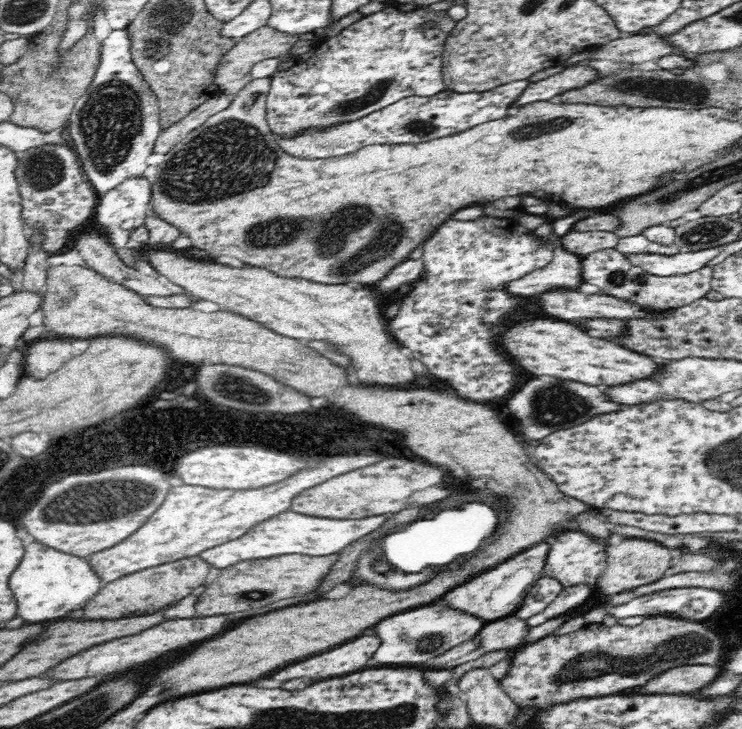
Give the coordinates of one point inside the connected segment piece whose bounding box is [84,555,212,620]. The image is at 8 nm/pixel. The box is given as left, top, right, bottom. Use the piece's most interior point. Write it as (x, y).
(151, 589)

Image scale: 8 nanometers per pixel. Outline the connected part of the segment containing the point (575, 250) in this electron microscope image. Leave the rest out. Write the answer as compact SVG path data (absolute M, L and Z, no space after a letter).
M569 230L561 236L562 247L581 258L606 249L614 249L620 237L609 231Z

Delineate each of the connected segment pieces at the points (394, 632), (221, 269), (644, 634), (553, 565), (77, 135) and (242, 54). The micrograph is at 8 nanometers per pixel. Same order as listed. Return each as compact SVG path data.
M440 604L402 612L376 624L374 632L376 636L380 636L382 646L378 648L376 656L372 656L372 660L376 660L380 666L384 664L390 666L390 662L402 662L404 667L424 663L444 655L444 652L448 652L458 644L475 639L486 624L488 622L478 616L464 614L450 606Z
M148 248L146 249L146 254L148 255L149 263L156 271L165 276L165 278L169 282L174 282L177 286L184 288L186 293L190 293L196 299L204 299L210 300L212 302L216 302L219 304L224 310L229 310L230 312L239 314L240 316L245 316L250 320L255 320L259 322L262 326L269 328L274 331L276 334L280 334L282 336L287 336L288 338L298 339L302 342L308 342L309 340L324 340L328 344L331 344L333 348L335 348L340 354L345 354L348 356L350 362L356 366L356 368L360 368L360 374L368 374L370 372L370 380L372 380L372 386L404 386L406 382L414 382L416 380L416 374L412 371L412 358L407 354L404 348L400 348L398 343L394 341L394 339L390 338L390 331L388 330L388 323L384 322L386 320L385 316L382 316L380 312L384 312L382 310L382 306L380 306L380 310L378 310L378 304L376 304L376 296L374 296L374 292L372 290L354 290L354 288L348 288L346 285L340 286L340 284L318 284L304 279L292 279L278 276L265 268L232 268L232 266L214 262L210 262L210 260L200 260L199 257L191 256L190 250L172 250L170 248Z
M656 615L632 628L588 623L573 632L555 633L534 644L518 647L512 651L514 654L511 652L511 666L499 681L504 693L518 706L548 708L584 696L606 696L616 690L644 686L648 680L676 666L720 666L726 650L725 640L714 630L702 622L678 620L678 616Z
M580 530L556 533L550 537L550 552L546 556L543 569L544 576L554 576L560 580L563 587L587 584L593 590L596 589L598 576L606 568L606 554L604 544L598 544L592 540L592 536L586 536Z
M126 28L113 30L103 40L101 59L91 85L76 101L66 126L66 137L81 162L88 181L102 196L129 178L141 178L160 134L159 102L133 63Z
M269 24L246 34L240 40L237 40L226 54L222 54L222 58L216 66L216 72L214 72L214 85L218 85L221 94L233 96L254 79L250 74L250 69L254 64L260 62L260 60L266 60L266 58L278 58L282 54L286 54L298 40L300 40L300 34L278 32Z

